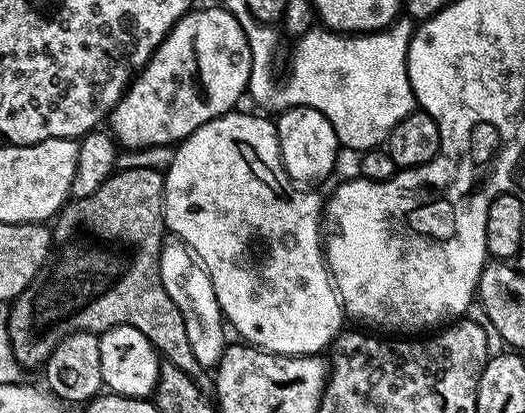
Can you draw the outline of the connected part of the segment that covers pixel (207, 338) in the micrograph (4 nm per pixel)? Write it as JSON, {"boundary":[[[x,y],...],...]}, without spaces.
{"boundary":[[[176,237],[166,238],[161,245],[159,277],[163,281],[163,289],[167,289],[167,297],[175,301],[175,309],[183,313],[183,325],[187,325],[187,342],[195,353],[195,361],[199,361],[199,365],[206,369],[216,368],[227,346],[227,320],[215,297],[215,285],[211,285],[211,277],[198,263],[197,256],[190,251],[189,246]]]}

